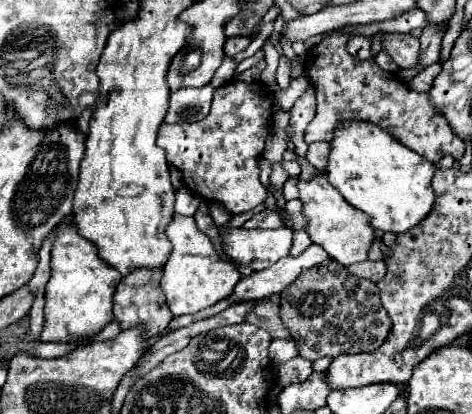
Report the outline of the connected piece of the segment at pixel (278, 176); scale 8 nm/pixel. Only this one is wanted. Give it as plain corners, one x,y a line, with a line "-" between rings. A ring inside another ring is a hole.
275,163
278,165
273,165
272,173
270,175
270,183
280,192
282,192
283,185
289,178
288,173
282,168
280,163

